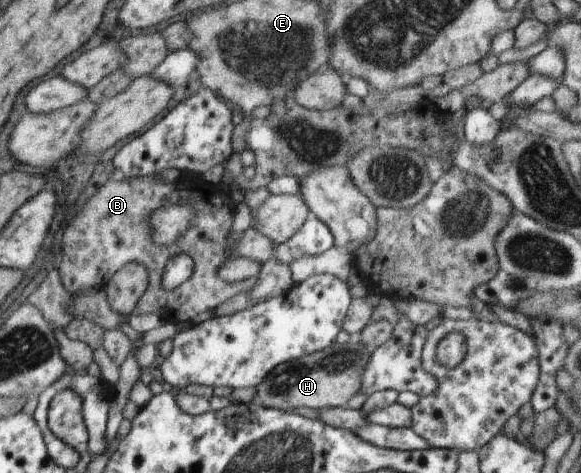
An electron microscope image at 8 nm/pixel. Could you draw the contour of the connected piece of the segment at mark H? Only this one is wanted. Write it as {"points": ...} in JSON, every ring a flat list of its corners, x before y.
{"points":[[333,342,329,347,282,363,257,386,254,403,278,410,307,407,307,409,340,408,362,388,362,377,370,360,370,351,363,342]]}

